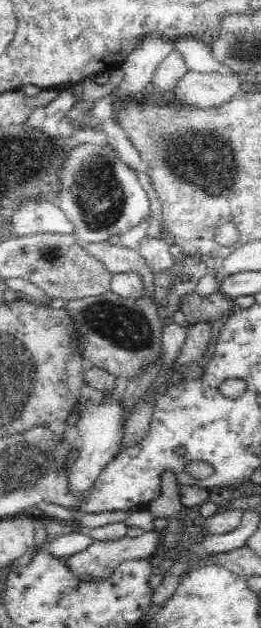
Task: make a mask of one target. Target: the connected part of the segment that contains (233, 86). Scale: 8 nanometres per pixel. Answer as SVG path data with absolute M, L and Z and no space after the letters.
M188 72L174 88L178 104L195 109L217 109L240 95L243 84L236 76Z

